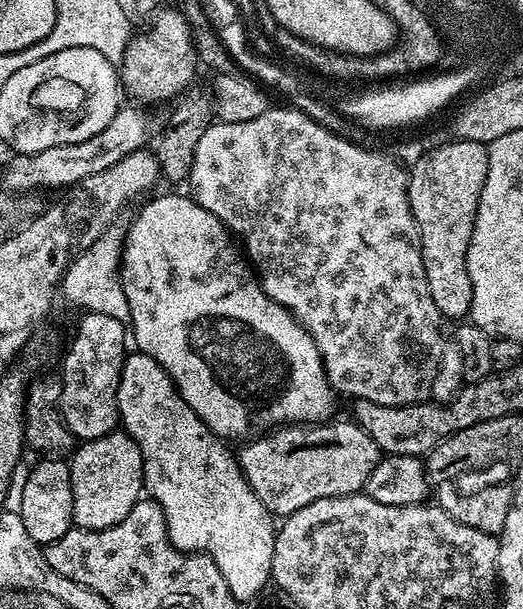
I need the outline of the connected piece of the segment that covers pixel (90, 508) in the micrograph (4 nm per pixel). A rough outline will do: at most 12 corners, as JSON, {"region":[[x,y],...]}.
{"region":[[123,430],[71,452],[72,517],[97,531],[142,498],[140,446]]}

